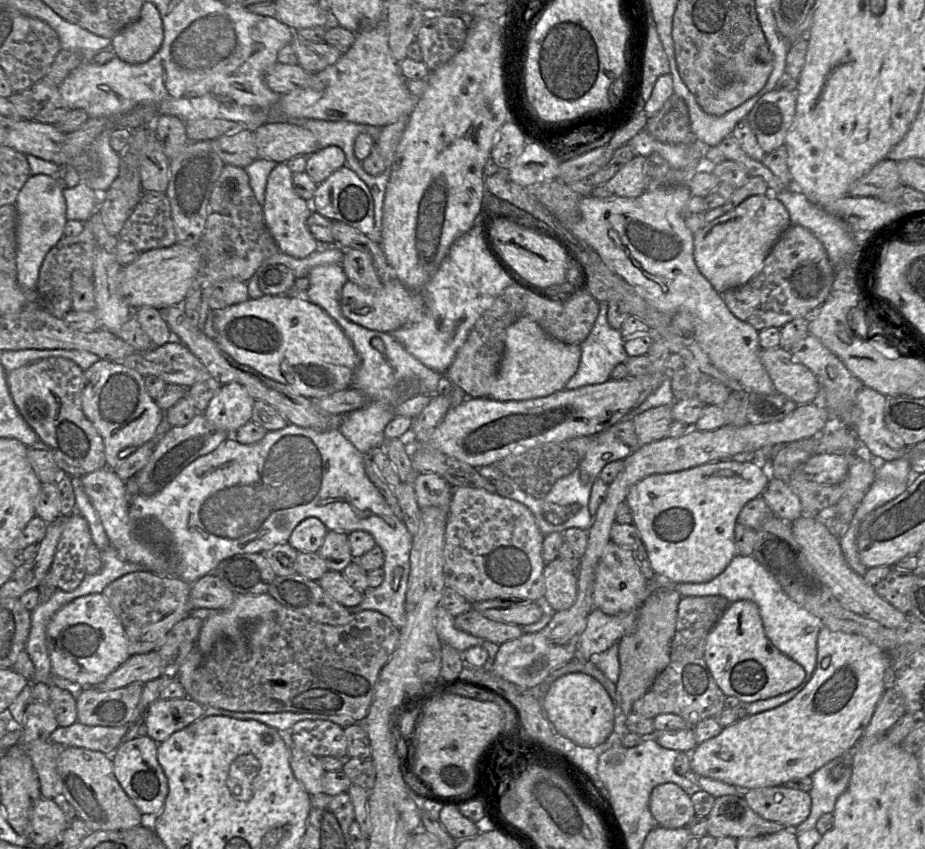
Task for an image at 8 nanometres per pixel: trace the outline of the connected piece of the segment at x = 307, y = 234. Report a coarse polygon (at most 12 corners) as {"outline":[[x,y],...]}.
{"outline":[[285,162],[267,180],[262,210],[279,250],[305,258],[320,243],[311,202]]}

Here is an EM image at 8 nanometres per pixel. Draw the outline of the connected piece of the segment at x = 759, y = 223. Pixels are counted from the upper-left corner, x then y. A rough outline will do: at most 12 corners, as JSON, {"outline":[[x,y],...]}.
{"outline":[[751,196],[693,234],[718,293],[762,270],[790,225],[779,200]]}

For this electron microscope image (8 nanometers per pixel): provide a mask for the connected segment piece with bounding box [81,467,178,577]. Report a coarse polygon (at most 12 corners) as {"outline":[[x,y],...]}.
{"outline":[[104,467],[81,477],[119,558],[177,577],[170,532],[129,515],[126,484]]}

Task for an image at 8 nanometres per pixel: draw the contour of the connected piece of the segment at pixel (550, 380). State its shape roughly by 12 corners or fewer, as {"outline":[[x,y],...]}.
{"outline":[[524,316],[506,330],[490,398],[565,389],[581,346]]}

